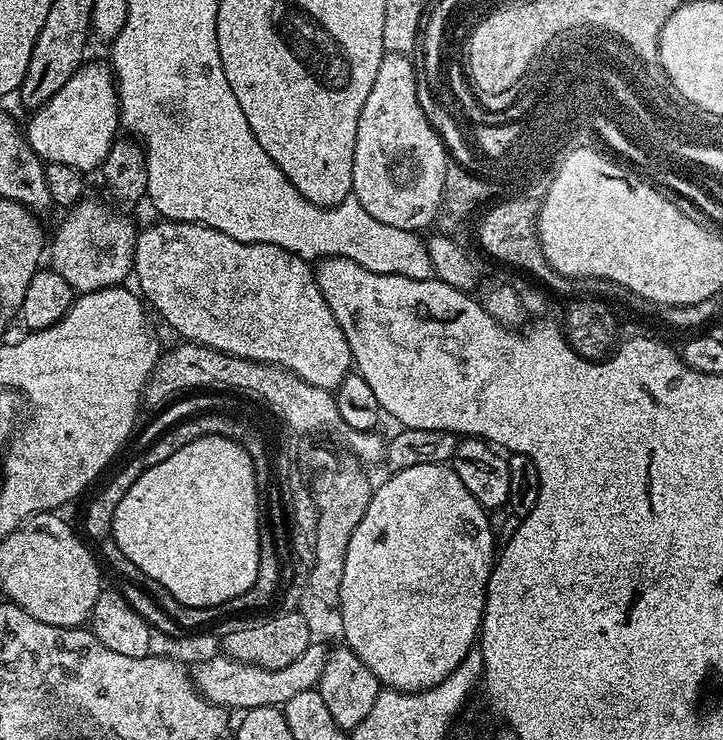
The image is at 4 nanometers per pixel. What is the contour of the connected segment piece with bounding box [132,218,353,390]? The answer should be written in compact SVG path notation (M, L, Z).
M163 218L157 219L157 221L157 224L152 224L149 228L141 227L139 229L136 238L136 253L132 259L134 280L136 276L137 282L140 283L140 288L138 287L139 295L147 301L151 311L155 315L157 312L180 335L177 337L194 344L201 344L207 348L213 348L219 352L225 352L231 356L237 356L238 358L257 360L263 364L275 364L277 368L284 368L298 378L310 382L310 386L334 390L349 376L350 369L353 367L350 346L330 310L326 298L322 298L322 290L318 290L316 274L313 265L309 261L302 259L300 256L295 256L290 250L284 250L282 246L238 242L234 238L230 238L230 234L222 234L205 224L191 224L181 220L166 220Z

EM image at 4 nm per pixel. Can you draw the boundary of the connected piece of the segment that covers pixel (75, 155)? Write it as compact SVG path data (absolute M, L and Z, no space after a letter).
M84 62L49 101L31 113L26 124L30 146L48 164L74 166L91 174L104 163L120 125L120 103L116 97L116 78L107 63Z

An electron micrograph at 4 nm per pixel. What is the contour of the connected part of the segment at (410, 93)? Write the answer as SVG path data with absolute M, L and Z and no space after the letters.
M385 52L382 66L378 66L374 87L358 118L352 196L378 222L416 232L435 221L450 157L440 135L432 129L426 114L422 114L422 106L418 106L418 68L410 61L408 56Z

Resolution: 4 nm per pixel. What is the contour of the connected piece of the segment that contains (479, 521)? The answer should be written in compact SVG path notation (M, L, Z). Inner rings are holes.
M427 464L426 466L410 466L410 470L402 470L401 472L392 472L389 480L384 485L377 487L372 493L370 504L366 507L366 512L362 516L362 520L358 523L357 529L350 535L350 546L346 546L346 570L342 570L342 590L340 591L340 599L338 601L338 609L340 608L340 628L344 631L343 643L354 654L358 654L358 658L362 658L362 662L366 662L366 666L370 666L370 670L374 670L374 674L380 679L384 688L396 688L399 692L421 692L427 688L438 686L438 682L442 682L449 676L453 670L462 662L462 658L466 658L466 654L473 651L474 645L477 643L480 635L480 623L484 620L484 603L486 602L486 594L488 593L488 579L492 573L493 567L498 559L498 540L497 533L492 532L489 513L474 498L474 494L470 494L470 490L466 490L466 486L462 486L462 478L458 478L458 474L448 464Z

